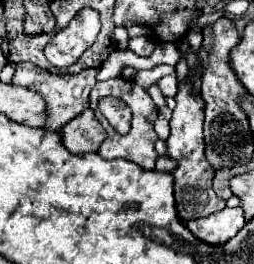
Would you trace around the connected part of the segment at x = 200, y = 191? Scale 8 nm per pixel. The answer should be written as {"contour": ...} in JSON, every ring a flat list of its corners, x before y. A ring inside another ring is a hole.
{"contour":[[199,61,199,65,195,69,189,67,189,77,185,81,179,83,177,87,177,95,175,95,175,109,173,109,173,117,171,117,171,135,167,139,167,155,171,159,177,161,177,169,173,171,173,179,175,179,175,201,177,201,177,211,179,217,183,221,189,219,197,219,197,217,205,217,211,215,219,209,225,207,225,201,219,199,213,191,213,175,215,169,205,161,203,155,203,109,205,109,205,101,199,93,195,93,195,77,203,75,203,65]]}

